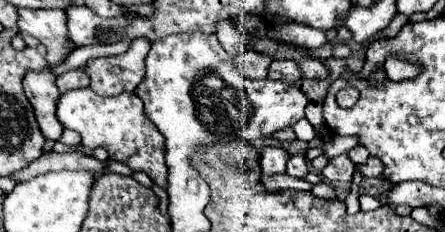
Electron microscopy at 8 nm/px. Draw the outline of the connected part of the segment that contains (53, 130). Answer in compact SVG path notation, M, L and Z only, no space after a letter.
M46 67L40 73L28 73L24 77L24 91L28 101L32 101L34 115L44 137L50 141L58 141L64 127L56 119L56 103L60 99L60 93L56 91L56 83L50 67Z

